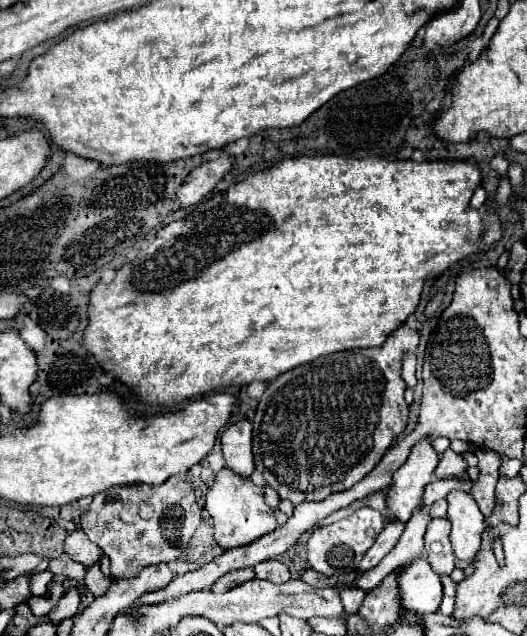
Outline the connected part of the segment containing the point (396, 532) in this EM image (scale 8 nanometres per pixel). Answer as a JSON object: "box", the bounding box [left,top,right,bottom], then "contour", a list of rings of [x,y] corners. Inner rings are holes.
{"box":[358,519,406,571],"contour":[[[390,519],[384,527],[384,531],[378,535],[378,539],[374,541],[374,545],[370,547],[370,551],[364,555],[362,563],[358,565],[358,571],[366,571],[366,569],[372,569],[380,563],[380,559],[394,549],[394,545],[398,543],[402,531],[404,531],[406,523],[398,521],[398,519]]]}

